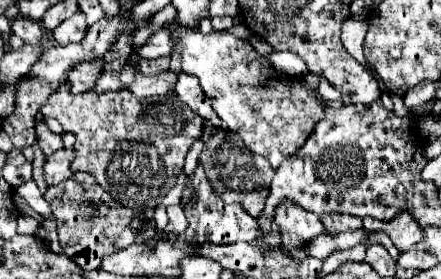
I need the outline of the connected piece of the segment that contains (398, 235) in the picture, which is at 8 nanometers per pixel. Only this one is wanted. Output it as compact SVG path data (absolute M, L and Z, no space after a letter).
M407 211L399 213L395 219L387 221L387 223L377 221L373 217L367 217L367 219L363 219L363 227L367 231L383 231L383 233L387 233L389 239L393 241L393 245L401 253L411 249L415 243L419 243L423 239L421 227L415 223L415 219Z

